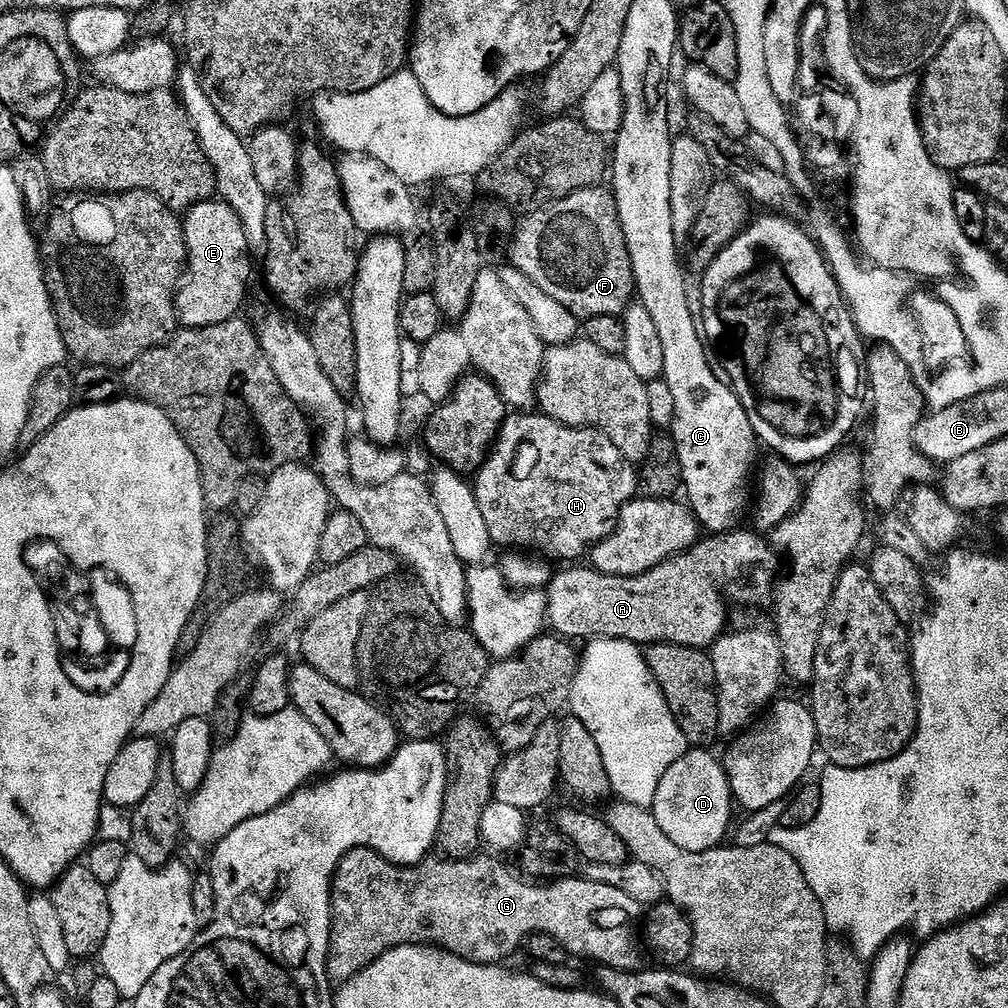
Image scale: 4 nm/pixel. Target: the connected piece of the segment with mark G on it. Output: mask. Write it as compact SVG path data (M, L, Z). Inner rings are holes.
M356 848L353 852L347 852L340 859L340 866L332 877L332 937L328 947L328 979L333 985L343 986L347 980L352 980L362 970L370 967L375 960L382 958L390 950L394 950L403 944L419 944L421 946L435 946L443 951L451 952L454 956L460 956L463 960L469 960L475 964L495 964L504 962L507 956L512 956L520 947L525 947L529 937L538 935L552 935L567 950L569 957L581 956L584 960L593 960L596 964L605 964L616 972L638 972L645 967L644 956L640 953L642 948L642 906L630 898L630 894L622 894L614 886L606 886L602 882L585 880L583 878L561 878L555 882L529 882L527 879L515 876L504 864L496 860L450 860L447 858L429 858L423 864L401 866L391 864L385 856L379 856L373 849Z

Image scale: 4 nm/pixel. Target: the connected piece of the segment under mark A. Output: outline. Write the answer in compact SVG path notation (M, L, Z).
M735 530L708 534L696 541L693 548L679 552L662 561L646 574L630 578L602 574L591 566L568 566L565 572L557 571L547 584L547 627L561 638L586 636L602 639L624 639L639 646L668 643L680 647L701 650L712 645L725 634L728 624L728 604L724 601L727 592L745 596L748 600L766 601L773 595L774 581L778 576L778 557L771 543L759 531Z

